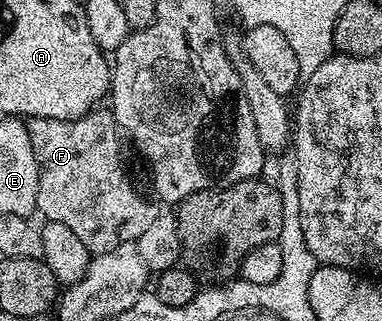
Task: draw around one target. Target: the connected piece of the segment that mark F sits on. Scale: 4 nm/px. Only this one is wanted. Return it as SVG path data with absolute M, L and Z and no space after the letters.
M98 107L74 121L30 117L27 124L31 147L35 147L35 159L39 163L37 207L40 216L43 215L45 221L63 223L71 231L75 231L76 237L91 255L115 251L115 247L123 243L137 242L143 231L154 223L159 209L133 186L133 181L125 170L125 161L121 158L122 134L112 112L108 108Z

